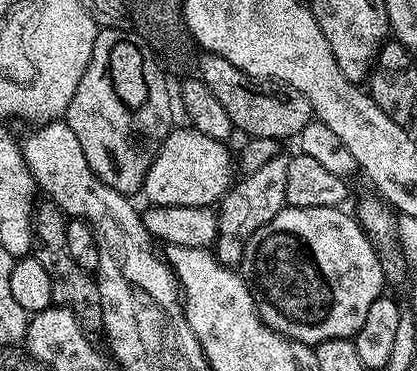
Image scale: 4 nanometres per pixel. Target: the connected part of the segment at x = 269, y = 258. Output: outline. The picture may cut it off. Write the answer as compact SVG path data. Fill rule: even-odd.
M286 205L277 216L273 216L273 220L269 220L269 224L257 228L245 244L241 273L255 296L261 320L273 328L273 332L312 348L325 340L354 339L361 324L365 324L369 304L381 297L385 289L380 251L367 238L358 219L345 211L337 206L297 208Z

